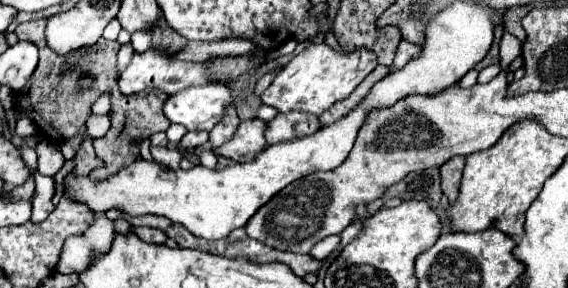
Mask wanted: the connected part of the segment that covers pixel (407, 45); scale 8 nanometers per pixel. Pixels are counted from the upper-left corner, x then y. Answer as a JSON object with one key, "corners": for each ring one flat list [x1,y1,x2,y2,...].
{"corners":[[401,40,397,50,395,50,395,60,393,60,393,68,395,70,401,70,405,66,405,62,411,62,413,58,419,58,421,56,421,46,413,44,413,42,407,42,407,40]]}

